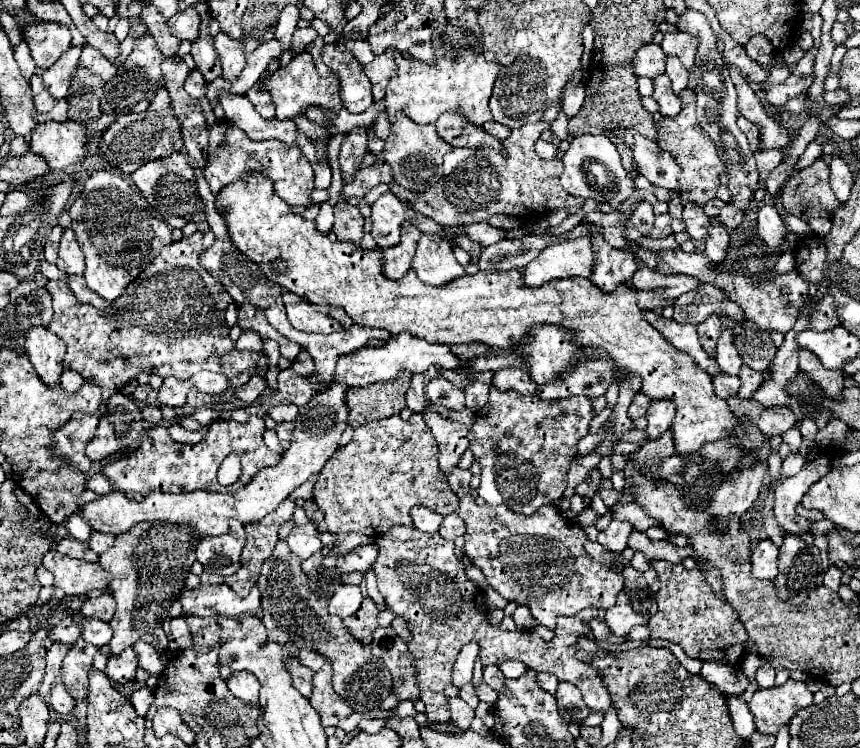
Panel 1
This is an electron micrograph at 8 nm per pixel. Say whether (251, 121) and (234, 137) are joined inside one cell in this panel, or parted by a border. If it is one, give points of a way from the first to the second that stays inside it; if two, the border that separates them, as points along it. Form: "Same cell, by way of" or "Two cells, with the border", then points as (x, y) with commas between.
Two cells, with the border (225, 119), (228, 122), (232, 122), (240, 130), (243, 130), (246, 136), (253, 141), (276, 139), (285, 145), (297, 146)

